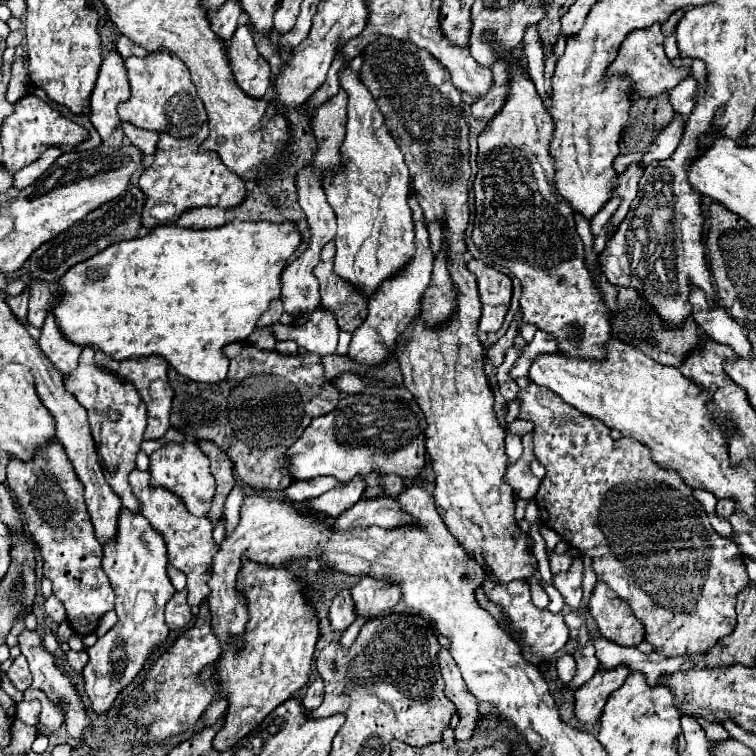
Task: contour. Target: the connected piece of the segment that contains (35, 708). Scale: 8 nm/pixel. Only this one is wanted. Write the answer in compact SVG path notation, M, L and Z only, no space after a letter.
M32 700L32 702L20 702L16 704L16 718L36 726L38 724L38 714L40 714L40 700Z

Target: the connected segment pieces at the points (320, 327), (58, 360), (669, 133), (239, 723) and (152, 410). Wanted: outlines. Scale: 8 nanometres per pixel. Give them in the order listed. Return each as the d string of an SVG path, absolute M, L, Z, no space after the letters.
M318 308L312 312L312 318L298 328L282 326L276 323L272 326L272 334L278 341L294 340L298 346L306 348L308 352L316 352L320 356L334 354L338 344L338 326L334 314Z
M52 312L42 326L42 336L38 344L62 374L68 374L78 366L82 348L72 346L72 342L64 342L64 334L60 334L60 326L56 326L56 318L52 318Z
M676 112L672 122L668 122L668 126L658 134L652 150L648 150L648 154L644 156L644 164L652 160L666 160L678 148L678 142L682 140L682 132L684 132L684 116Z
M244 558L240 592L248 600L250 620L244 634L244 650L226 650L214 670L218 684L228 690L228 712L224 730L214 738L216 750L230 750L240 738L262 722L276 706L292 698L308 684L312 656L318 642L318 616L304 596L304 586L286 568L260 566Z
M96 350L96 364L100 368L110 370L112 374L118 374L120 378L132 382L138 388L148 408L148 426L144 432L144 440L162 438L170 428L170 410L172 410L172 398L174 398L174 390L166 376L168 362L164 362L164 358L130 358L128 362L116 362L114 358L108 358L108 354L100 354L100 350Z

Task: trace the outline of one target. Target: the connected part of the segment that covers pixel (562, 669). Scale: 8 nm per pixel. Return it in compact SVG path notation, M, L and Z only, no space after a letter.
M564 654L564 656L558 658L558 662L556 662L556 670L558 670L558 678L560 678L564 684L568 684L568 682L572 680L574 666L576 666L576 662L574 662L574 658L572 658L570 654Z

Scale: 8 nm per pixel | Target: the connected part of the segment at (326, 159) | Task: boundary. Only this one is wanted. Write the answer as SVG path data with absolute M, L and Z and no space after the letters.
M340 90L334 98L330 98L326 104L322 104L312 122L310 130L314 132L314 138L318 142L314 150L312 164L320 170L336 168L340 162L340 144L344 140L344 124L346 124L346 92Z

